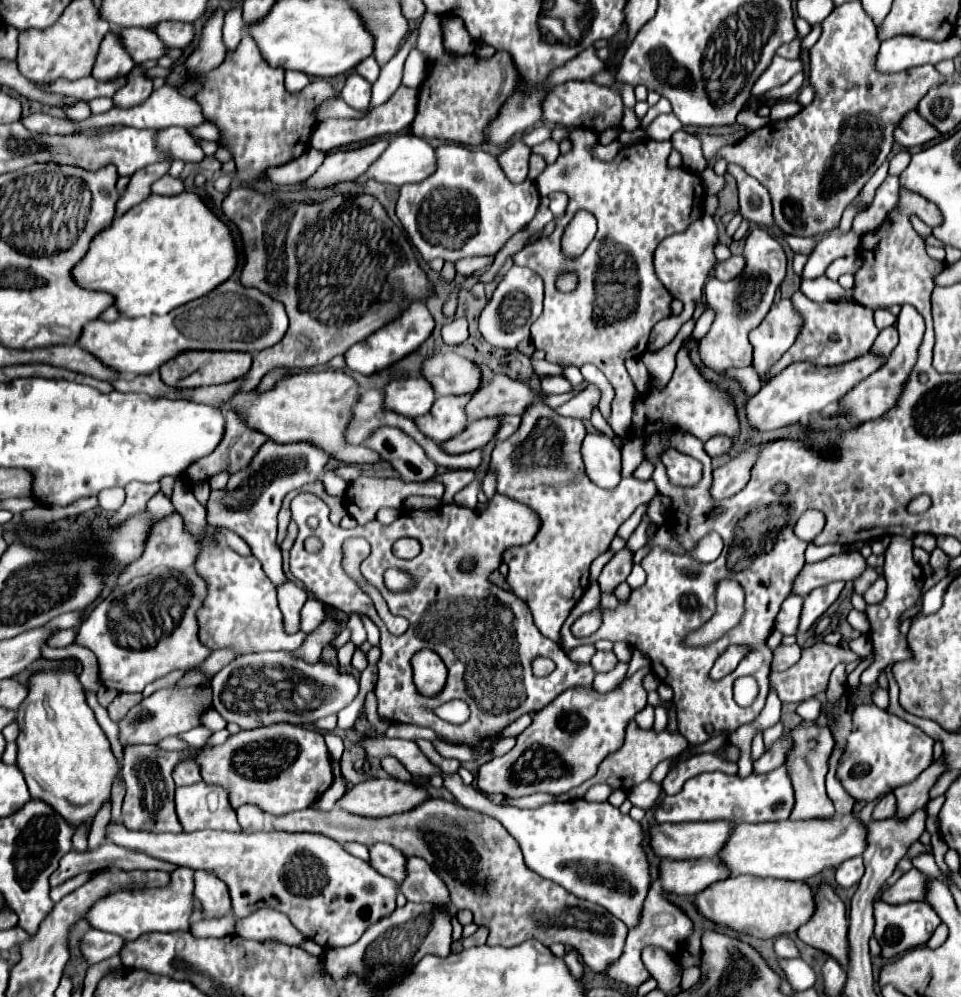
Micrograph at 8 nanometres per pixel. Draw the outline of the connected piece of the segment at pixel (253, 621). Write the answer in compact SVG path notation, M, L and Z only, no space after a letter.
M174 477L172 503L176 511L184 517L190 533L198 535L202 541L202 551L196 561L196 571L208 581L208 599L204 601L204 607L200 609L198 615L200 641L212 651L232 647L238 655L254 651L278 651L278 649L296 651L304 643L306 633L288 635L284 631L282 613L276 601L276 587L266 577L264 569L260 567L260 561L256 561L256 557L252 555L242 557L230 547L222 545L220 541L204 533L206 529L204 505L196 501L190 485L184 483L182 477Z

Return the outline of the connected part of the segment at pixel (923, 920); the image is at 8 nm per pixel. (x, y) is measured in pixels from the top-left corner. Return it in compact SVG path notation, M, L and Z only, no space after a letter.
M878 899L878 903L874 903L874 919L876 919L876 927L874 927L874 937L882 947L882 957L884 959L894 959L898 955L902 955L904 951L924 945L934 929L942 923L938 913L928 907L928 903L924 901L910 901L910 903L902 903L902 905L890 905Z

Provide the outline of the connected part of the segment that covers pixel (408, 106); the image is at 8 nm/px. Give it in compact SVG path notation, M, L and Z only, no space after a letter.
M400 85L386 103L374 107L364 117L358 117L358 119L328 119L324 123L318 123L316 129L310 135L310 145L314 149L332 151L336 147L350 145L354 141L362 141L362 139L370 139L370 137L378 137L378 135L400 133L400 131L410 127L414 115L416 115L416 89L408 89L408 87Z

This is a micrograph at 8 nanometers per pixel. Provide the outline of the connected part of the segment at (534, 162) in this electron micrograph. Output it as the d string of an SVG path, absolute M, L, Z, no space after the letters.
M532 153L532 155L530 155L530 175L528 175L528 177L534 181L544 169L546 169L546 161L544 161L540 155L534 155L534 153Z

